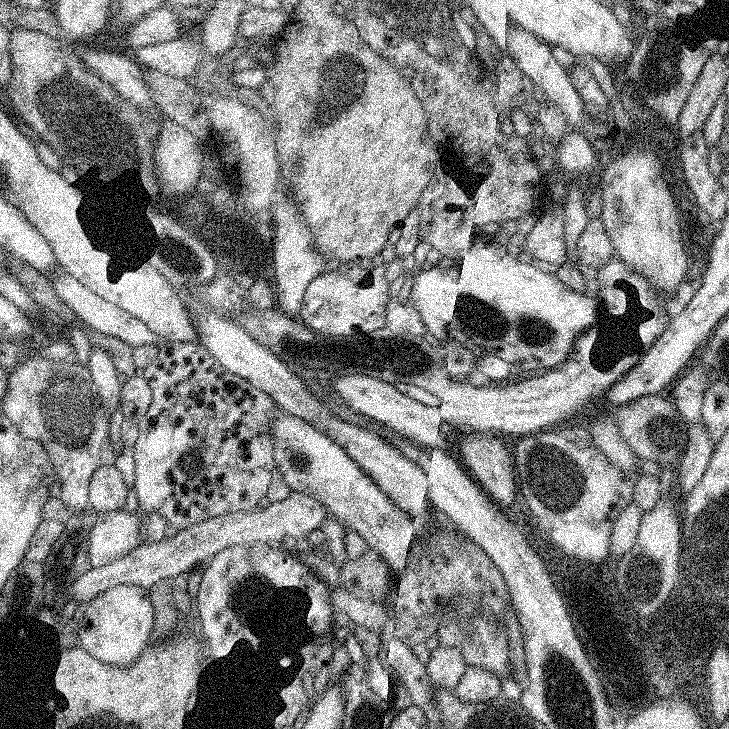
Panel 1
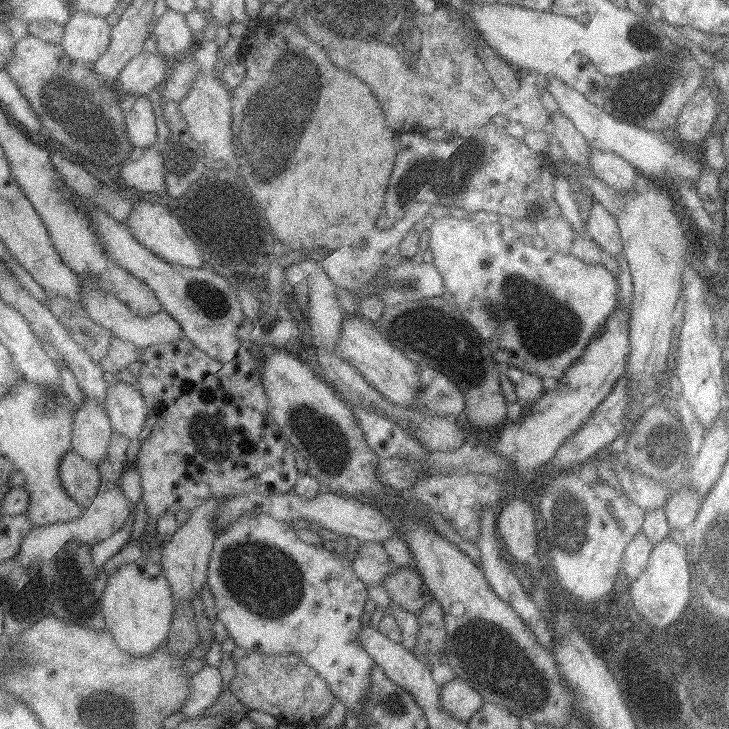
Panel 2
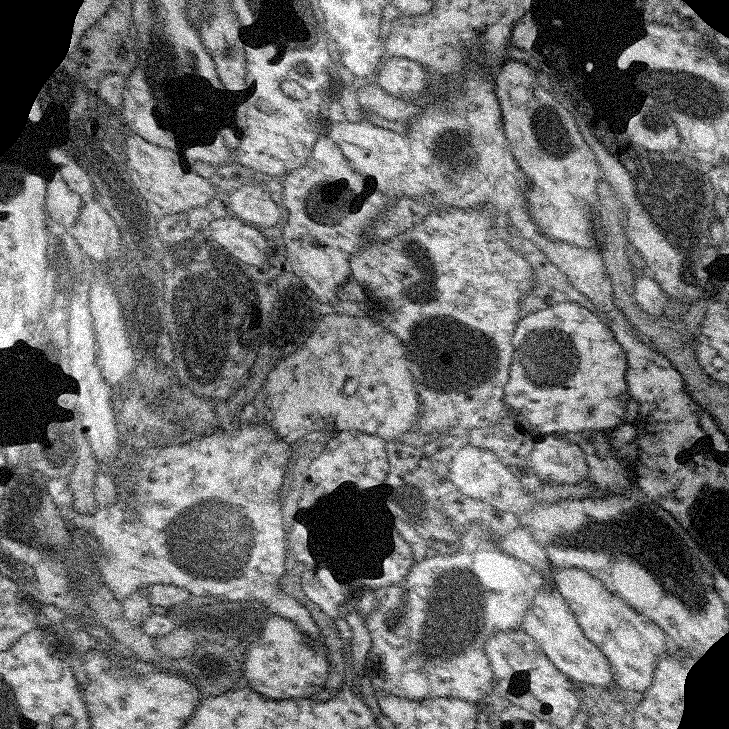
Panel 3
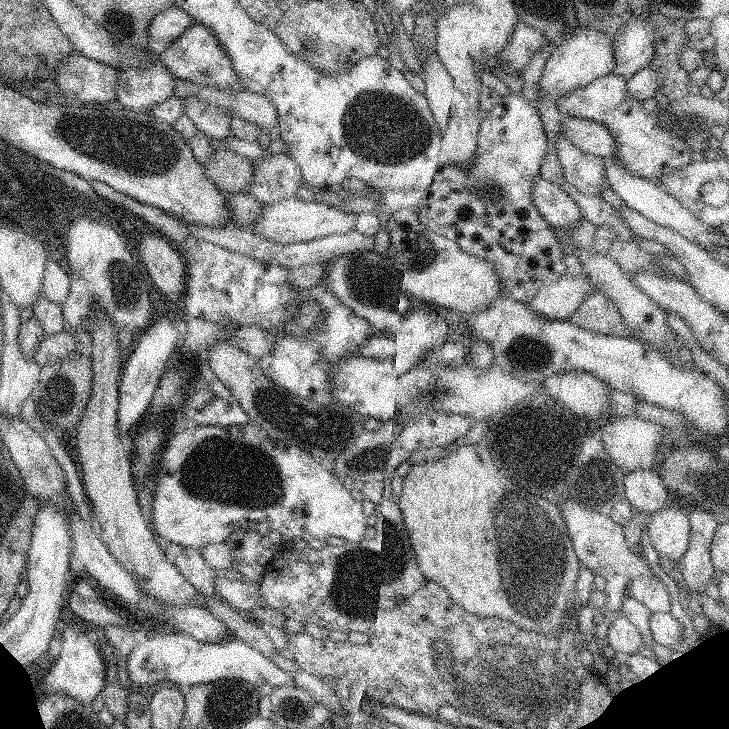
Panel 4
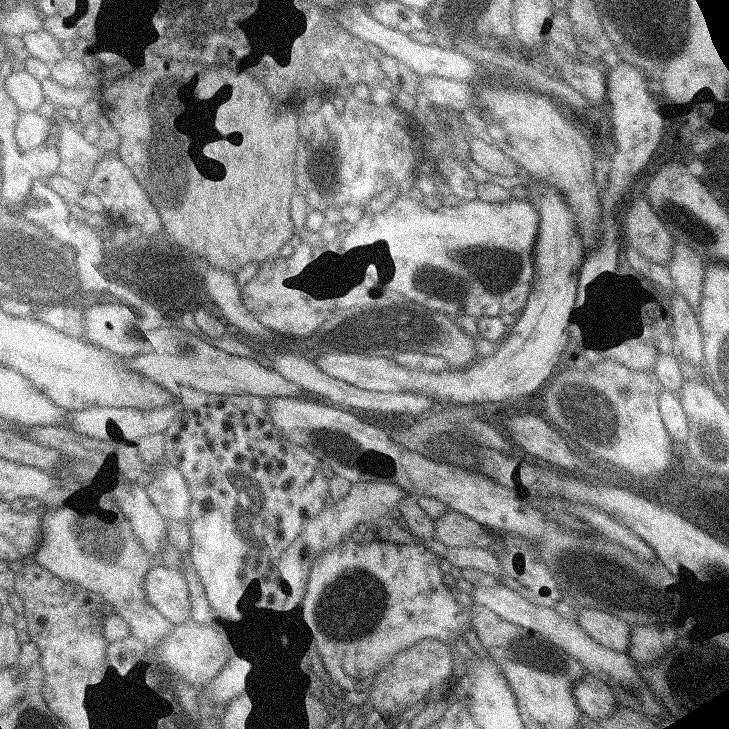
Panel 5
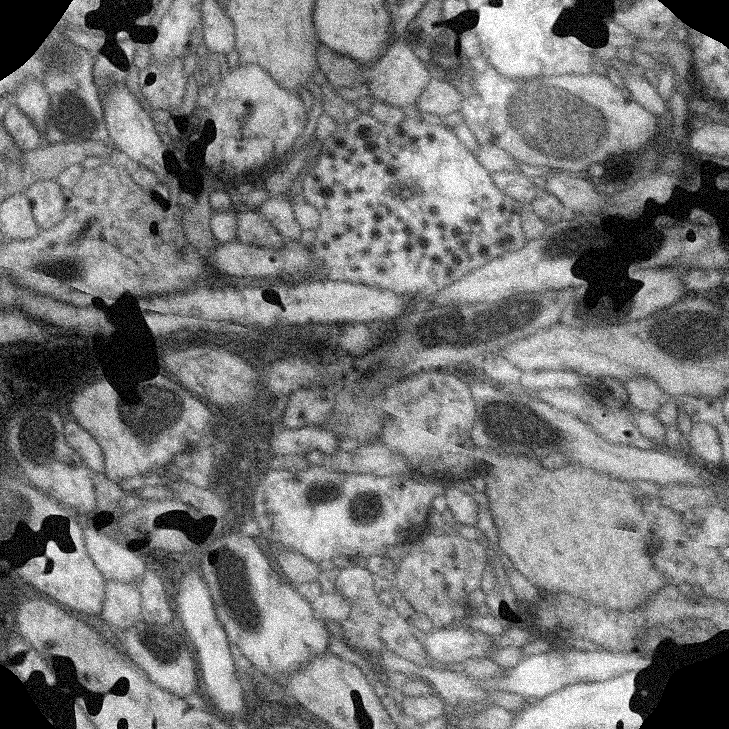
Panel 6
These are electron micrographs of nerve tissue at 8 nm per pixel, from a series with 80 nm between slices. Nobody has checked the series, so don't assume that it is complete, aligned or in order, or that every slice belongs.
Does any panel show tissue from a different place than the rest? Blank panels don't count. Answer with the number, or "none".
3

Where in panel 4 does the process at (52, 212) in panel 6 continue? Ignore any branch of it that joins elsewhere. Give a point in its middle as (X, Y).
(142, 89)

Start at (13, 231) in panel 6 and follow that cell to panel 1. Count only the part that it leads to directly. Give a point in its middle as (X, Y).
(477, 686)

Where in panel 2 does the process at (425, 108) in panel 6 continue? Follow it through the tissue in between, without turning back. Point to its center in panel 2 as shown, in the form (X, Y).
(84, 482)

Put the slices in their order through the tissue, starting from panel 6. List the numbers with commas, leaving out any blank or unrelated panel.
6, 1, 5, 2, 4

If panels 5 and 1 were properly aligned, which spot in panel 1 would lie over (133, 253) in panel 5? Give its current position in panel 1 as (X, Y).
(220, 206)

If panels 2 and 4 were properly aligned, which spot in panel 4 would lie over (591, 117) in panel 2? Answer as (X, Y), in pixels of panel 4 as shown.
(256, 671)

